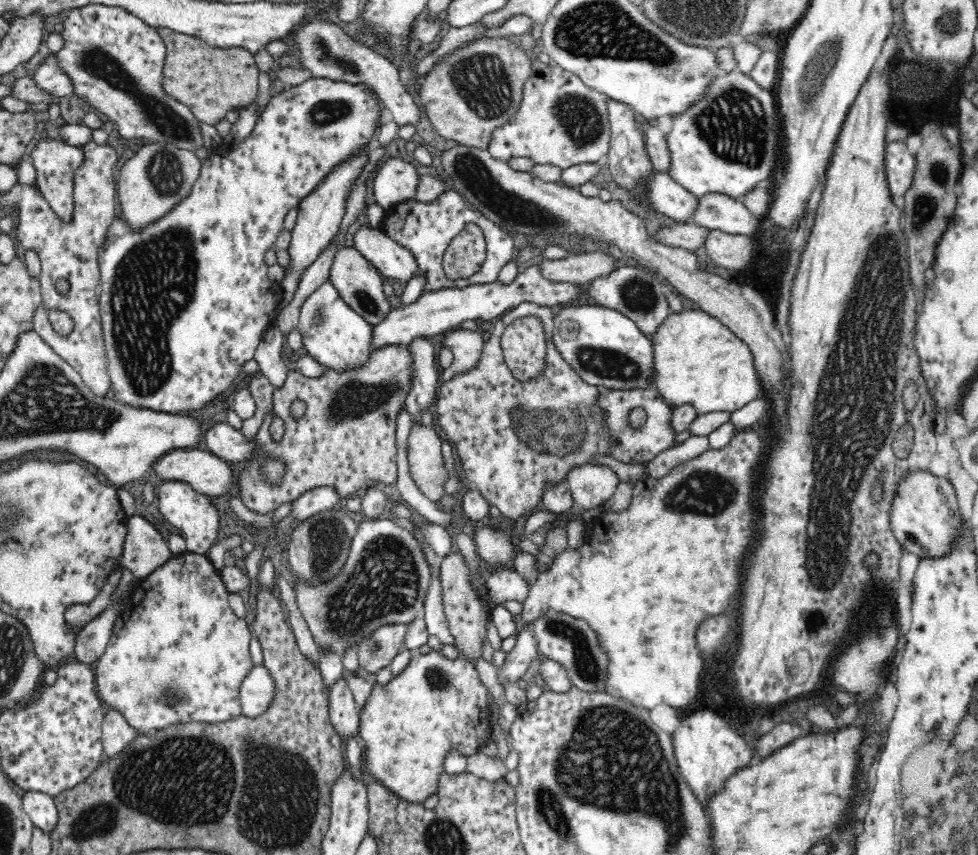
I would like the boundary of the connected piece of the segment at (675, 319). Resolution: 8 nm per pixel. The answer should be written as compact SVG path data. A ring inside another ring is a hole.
M684 310L680 314L671 314L663 320L658 330L649 336L655 349L655 376L651 380L651 388L657 390L668 404L674 404L675 408L690 404L698 415L708 412L734 412L758 399L760 390L764 388L748 345L737 338L727 325L706 312Z

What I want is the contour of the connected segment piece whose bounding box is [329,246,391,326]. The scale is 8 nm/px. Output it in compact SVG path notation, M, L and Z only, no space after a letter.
M345 247L336 252L329 270L329 280L336 287L344 302L349 304L350 308L360 314L370 325L378 326L382 320L386 320L386 316L389 316L391 306L382 290L383 275L355 247Z

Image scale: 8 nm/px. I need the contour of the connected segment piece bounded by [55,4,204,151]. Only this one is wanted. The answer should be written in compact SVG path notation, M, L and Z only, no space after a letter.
M105 4L69 9L63 27L63 47L55 56L57 65L69 74L73 94L115 122L122 137L170 142L188 151L203 146L199 120L185 104L166 95L161 86L166 47L154 27L125 8Z

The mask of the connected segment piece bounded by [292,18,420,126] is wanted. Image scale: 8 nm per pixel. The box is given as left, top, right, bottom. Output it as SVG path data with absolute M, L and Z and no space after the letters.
M315 18L307 20L292 36L294 48L302 68L310 70L314 78L329 78L330 80L343 80L350 84L367 84L379 100L379 105L387 108L388 117L399 126L403 124L416 125L420 109L413 103L412 96L402 85L398 76L398 69L392 65L390 58L380 52L366 47L362 40L357 40L354 33L349 31L338 20L331 22Z

